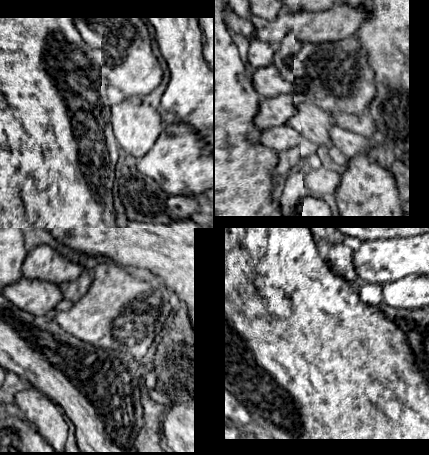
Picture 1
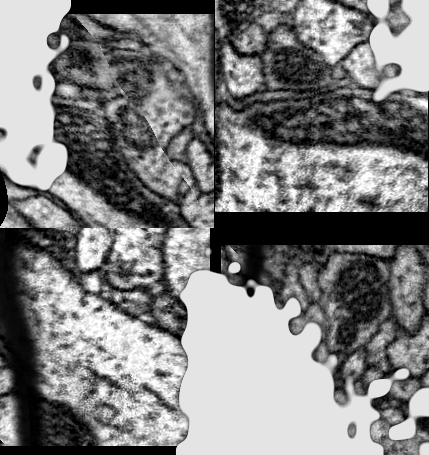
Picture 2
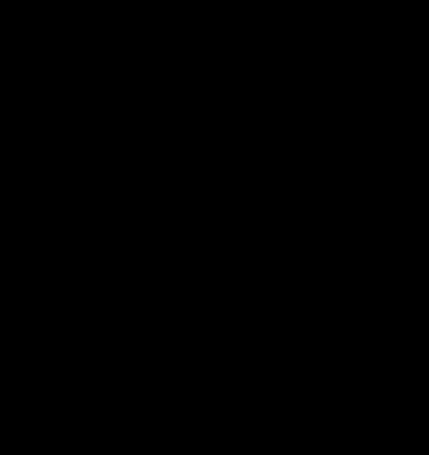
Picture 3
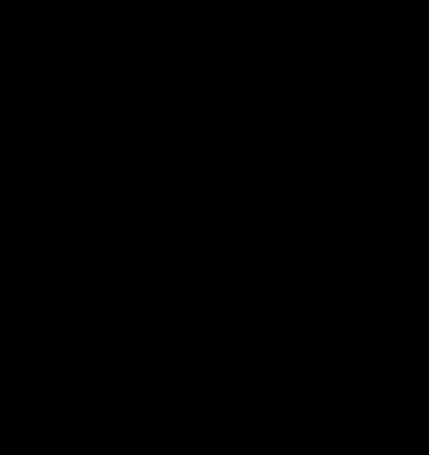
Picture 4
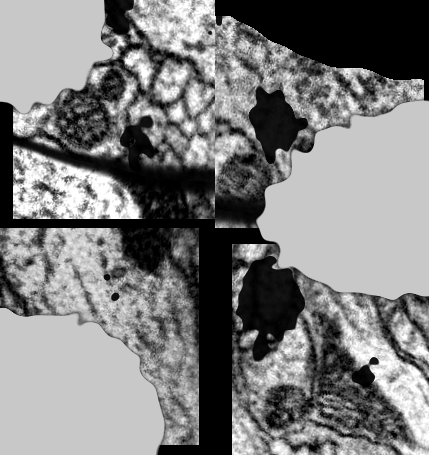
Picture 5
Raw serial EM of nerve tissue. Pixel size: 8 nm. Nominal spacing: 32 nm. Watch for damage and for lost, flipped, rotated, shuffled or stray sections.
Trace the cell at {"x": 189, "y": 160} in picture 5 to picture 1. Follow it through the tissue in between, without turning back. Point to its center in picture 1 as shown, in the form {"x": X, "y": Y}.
{"x": 325, "y": 180}

